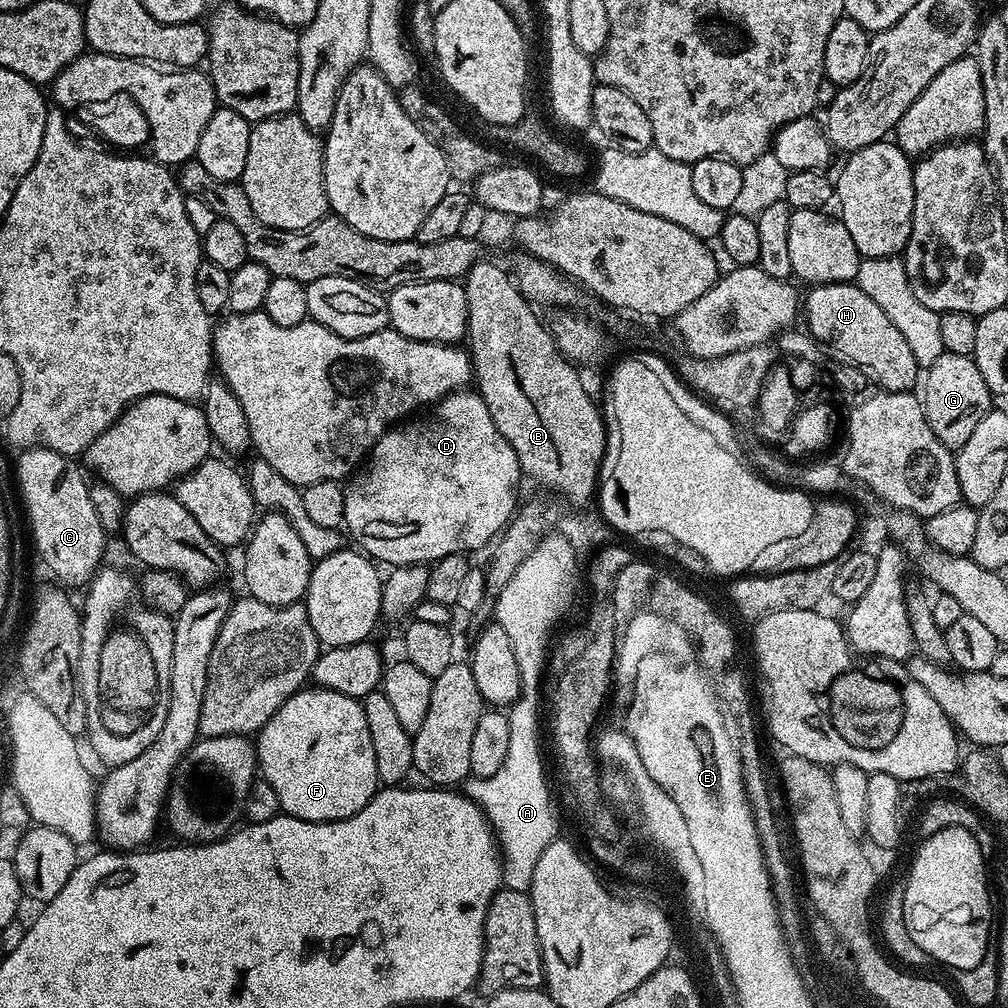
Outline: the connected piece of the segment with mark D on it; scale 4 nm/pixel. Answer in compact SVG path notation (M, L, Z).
M461 390L452 392L448 396L445 396L443 400L439 401L431 409L431 412L432 416L426 417L425 420L413 419L411 422L404 422L399 426L389 428L381 440L372 447L372 451L367 457L363 467L344 484L346 514L344 515L343 527L346 529L346 532L348 528L349 533L347 532L347 535L349 537L352 535L361 544L357 545L373 561L379 562L381 565L431 565L433 562L446 558L455 552L473 554L472 552L478 551L483 544L487 544L487 546L491 545L500 536L518 508L516 491L520 488L520 480L522 481L520 463L514 454L514 450L510 446L510 442L506 442L506 438L502 438L502 434L498 434L498 426L494 426L494 418L490 418L490 410L486 410L486 402L480 396L479 391Z

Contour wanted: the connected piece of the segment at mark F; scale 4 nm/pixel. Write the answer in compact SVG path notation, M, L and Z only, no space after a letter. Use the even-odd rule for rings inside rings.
M305 686L295 692L260 727L254 740L259 775L278 794L280 812L299 820L327 824L330 820L345 820L362 810L378 791L374 746L370 743L370 730L366 727L366 714L361 701L329 688Z

